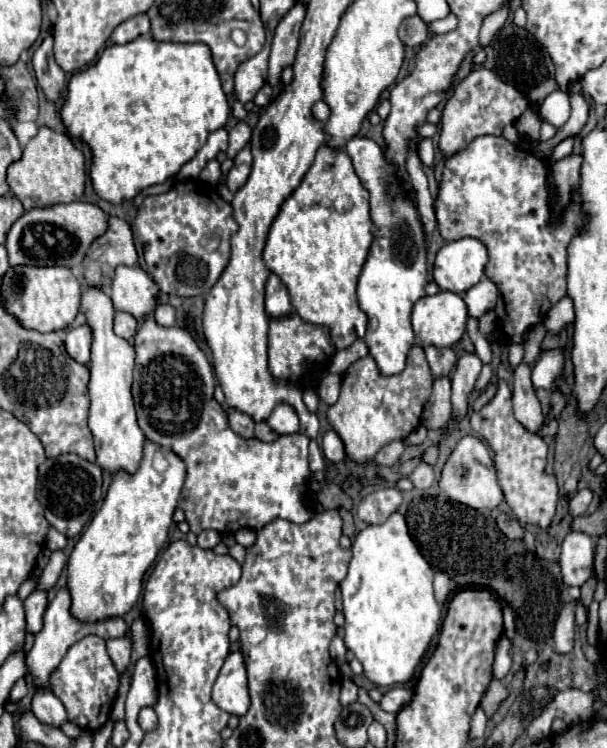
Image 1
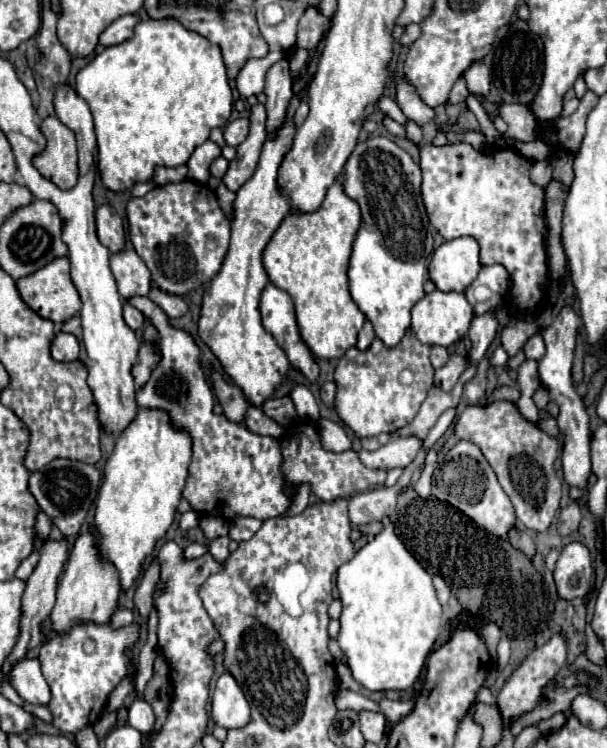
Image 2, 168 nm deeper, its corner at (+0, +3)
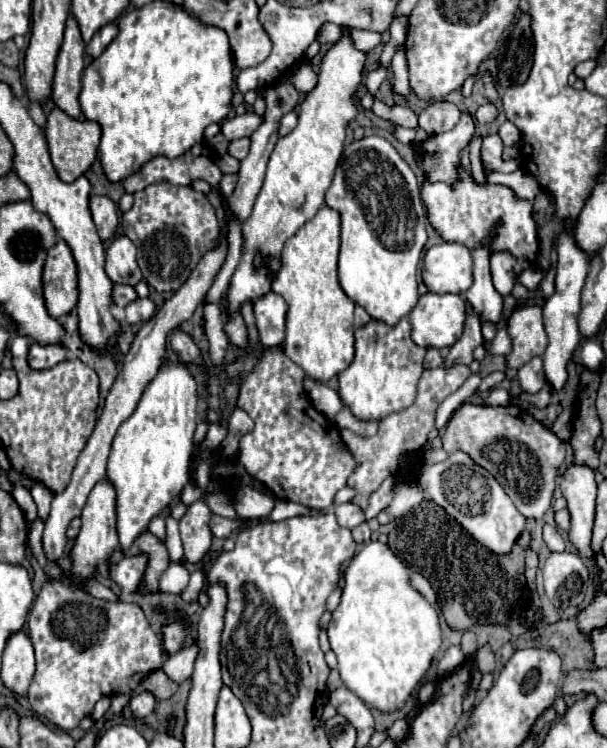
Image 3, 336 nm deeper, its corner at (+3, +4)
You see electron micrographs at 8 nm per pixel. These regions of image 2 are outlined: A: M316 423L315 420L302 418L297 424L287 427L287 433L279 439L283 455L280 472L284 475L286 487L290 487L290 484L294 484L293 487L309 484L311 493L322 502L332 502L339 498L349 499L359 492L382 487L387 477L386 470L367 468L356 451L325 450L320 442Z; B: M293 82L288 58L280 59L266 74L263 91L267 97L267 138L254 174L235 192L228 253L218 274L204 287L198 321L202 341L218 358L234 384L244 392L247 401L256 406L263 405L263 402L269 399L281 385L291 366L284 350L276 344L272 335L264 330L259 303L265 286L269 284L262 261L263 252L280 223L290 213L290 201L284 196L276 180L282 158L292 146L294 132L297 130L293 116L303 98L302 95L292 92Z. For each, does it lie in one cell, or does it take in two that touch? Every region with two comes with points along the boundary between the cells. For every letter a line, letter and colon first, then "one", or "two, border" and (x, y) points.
A: one
B: two, border (295, 95), (287, 107), (287, 114), (283, 124), (276, 131), (267, 135)

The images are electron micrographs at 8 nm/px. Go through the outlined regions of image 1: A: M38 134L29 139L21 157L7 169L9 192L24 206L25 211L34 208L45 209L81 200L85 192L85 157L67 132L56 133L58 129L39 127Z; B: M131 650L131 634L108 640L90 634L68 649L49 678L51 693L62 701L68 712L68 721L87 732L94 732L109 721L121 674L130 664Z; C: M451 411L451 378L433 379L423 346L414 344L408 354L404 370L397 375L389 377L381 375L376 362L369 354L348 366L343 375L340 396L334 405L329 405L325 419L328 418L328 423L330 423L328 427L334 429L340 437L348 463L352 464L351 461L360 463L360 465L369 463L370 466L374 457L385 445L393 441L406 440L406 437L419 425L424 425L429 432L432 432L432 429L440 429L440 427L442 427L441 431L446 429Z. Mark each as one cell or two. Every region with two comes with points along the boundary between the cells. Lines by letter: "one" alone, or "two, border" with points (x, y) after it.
A: one
B: two, border (105, 640), (107, 655), (111, 663), (121, 673)
C: two, border (435, 379), (432, 382), (429, 397), (421, 411), (421, 424)

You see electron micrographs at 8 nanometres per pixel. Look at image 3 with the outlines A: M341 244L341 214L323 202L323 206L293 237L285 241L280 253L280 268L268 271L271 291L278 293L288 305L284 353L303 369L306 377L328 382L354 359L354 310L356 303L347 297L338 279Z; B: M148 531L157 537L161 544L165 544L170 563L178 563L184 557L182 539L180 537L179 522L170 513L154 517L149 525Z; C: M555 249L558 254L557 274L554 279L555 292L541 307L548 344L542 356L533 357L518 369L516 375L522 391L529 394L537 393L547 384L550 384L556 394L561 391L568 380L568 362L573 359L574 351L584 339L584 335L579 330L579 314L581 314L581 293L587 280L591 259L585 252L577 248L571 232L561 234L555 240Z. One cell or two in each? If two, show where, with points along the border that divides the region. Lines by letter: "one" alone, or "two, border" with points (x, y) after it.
A: one
B: two, border (164, 515), (165, 529), (165, 543)
C: two, border (542, 356), (542, 370), (548, 383)

